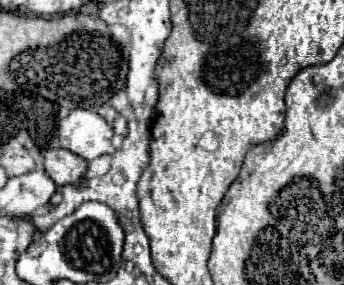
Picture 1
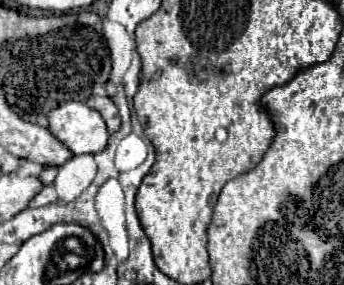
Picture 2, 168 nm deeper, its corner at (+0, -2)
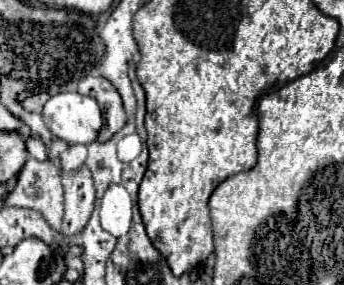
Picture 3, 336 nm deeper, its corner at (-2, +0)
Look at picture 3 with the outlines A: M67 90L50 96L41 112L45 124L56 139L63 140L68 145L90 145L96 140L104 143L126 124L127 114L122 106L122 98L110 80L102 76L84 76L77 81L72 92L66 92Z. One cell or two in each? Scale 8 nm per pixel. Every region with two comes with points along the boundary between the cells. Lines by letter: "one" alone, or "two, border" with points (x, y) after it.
A: two, border (75, 90), (93, 97), (101, 110), (102, 120), (101, 126), (97, 131), (97, 139)

